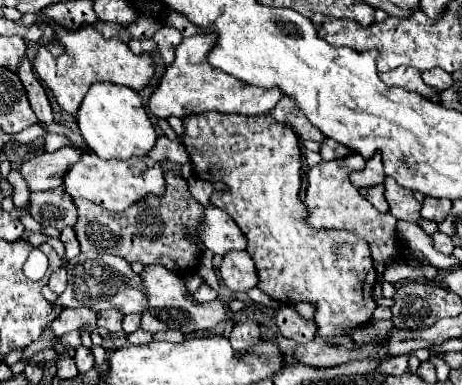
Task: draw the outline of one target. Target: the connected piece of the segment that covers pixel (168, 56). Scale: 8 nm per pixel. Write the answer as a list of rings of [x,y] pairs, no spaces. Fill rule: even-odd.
[[[161,27],[155,35],[153,41],[159,47],[159,55],[165,65],[171,65],[175,59],[175,47],[183,41],[183,35],[175,27]]]

